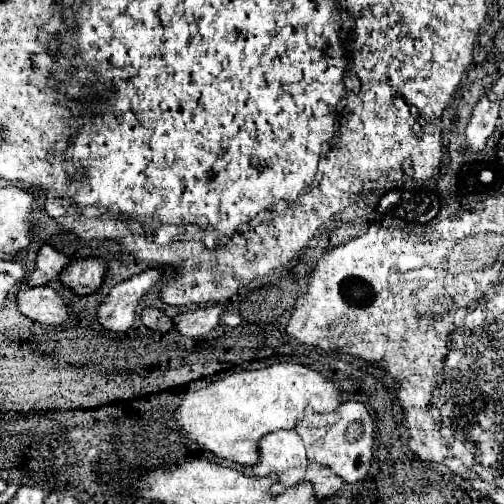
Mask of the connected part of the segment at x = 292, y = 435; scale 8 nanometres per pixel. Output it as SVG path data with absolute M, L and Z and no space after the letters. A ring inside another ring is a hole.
M277 430L267 434L261 444L259 464L253 466L257 476L277 474L277 482L285 488L297 486L305 478L305 468L309 466L309 458L303 446L301 436L295 430Z

